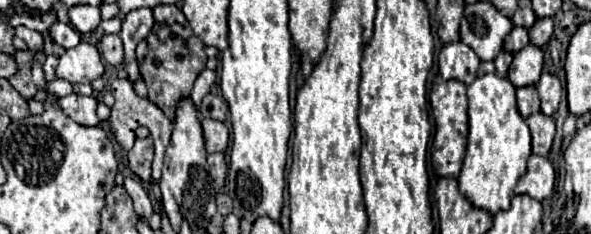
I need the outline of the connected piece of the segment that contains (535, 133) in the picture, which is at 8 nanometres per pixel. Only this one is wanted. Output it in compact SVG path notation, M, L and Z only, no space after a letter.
M535 113L535 115L527 117L527 125L531 129L533 153L545 157L551 151L551 143L553 143L553 135L555 135L555 119L547 117L543 113Z

